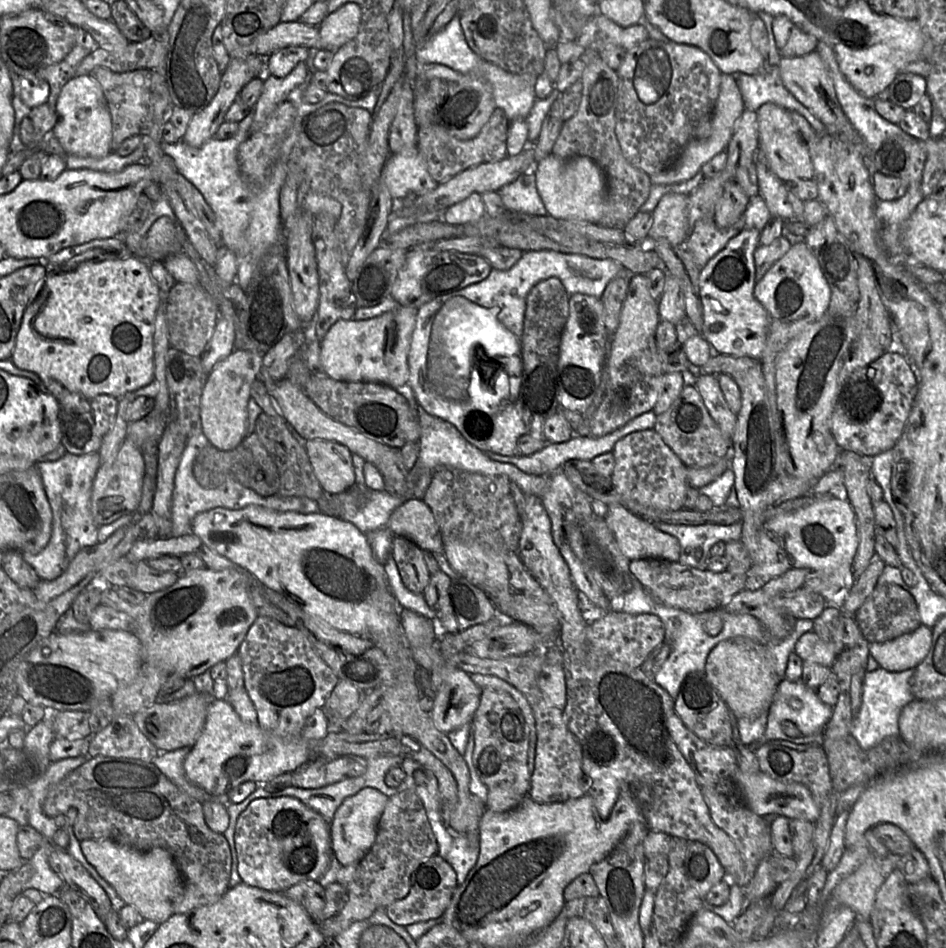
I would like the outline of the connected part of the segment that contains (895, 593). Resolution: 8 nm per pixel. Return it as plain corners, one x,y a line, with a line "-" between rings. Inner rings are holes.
897,584
876,585
855,613
854,619
869,643
893,640
913,632
922,624
914,597

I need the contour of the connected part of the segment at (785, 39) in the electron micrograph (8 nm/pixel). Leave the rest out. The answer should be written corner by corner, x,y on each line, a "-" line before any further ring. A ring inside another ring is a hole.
773,16
772,28
777,50
782,57
803,56
817,48
817,38
801,30
786,16

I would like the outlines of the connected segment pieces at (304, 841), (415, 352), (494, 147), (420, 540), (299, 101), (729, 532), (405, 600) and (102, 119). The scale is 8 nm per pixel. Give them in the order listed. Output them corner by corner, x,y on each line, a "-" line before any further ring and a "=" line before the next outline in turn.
258,798
237,819
235,846
243,883
283,892
303,880
318,881
325,874
332,854
330,824
297,798
=
552,250
527,251
523,253
520,260
509,270
502,271
492,268
490,274
486,279
478,283
469,285
462,290
437,297
423,304
417,312
416,323
413,330
410,349
408,353
408,366
410,371
408,384
413,390
417,404
421,406
430,415
451,423
458,429
461,435
470,444
472,444
482,452
495,453
502,456
517,456
518,440
521,436
527,434
527,428
523,421
522,410
519,400
522,376
511,376
510,372
505,369
503,360
508,360
511,357
517,357
519,360
522,360
521,338
524,329
526,298
529,291
540,281
548,279
550,277
555,277
561,281
569,295
580,293
601,298
607,284
613,278
615,278
618,272
623,268
624,266
620,262
610,258
595,259
585,255
566,254
=
496,107
480,132
472,139
459,140
435,125
419,126
417,148
426,162
432,179
441,184
460,172
488,162
497,162
508,156
507,133
509,121
505,112
=
408,499
390,516
388,528
395,536
414,542
425,552
443,553
443,537
431,509
420,499
=
310,71
306,80
288,95
287,101
294,105
297,114
293,127
283,143
271,181
263,188
250,187
240,172
237,158
239,146
249,137
254,109
239,122
239,129
231,139
213,138
200,147
191,147
184,141
172,145
160,143
161,150
171,160
177,172
199,191
215,213
220,224
222,246
240,256
236,283
244,290
266,254
285,253
286,256
286,238
288,230
292,228
293,217
304,211
302,205
310,192
310,184
303,170
293,161
289,161
288,156
298,138
303,118
323,107
317,103
307,103
303,99
304,91
311,83
312,77
313,72
=
736,522
731,525
652,523
659,531
673,536
679,543
682,541
683,545
693,543
693,549
695,549
693,554
701,561
707,562
709,551
715,543
720,541
724,543
739,541
742,534
742,522
=
392,559
384,564
388,583
399,605
403,609
410,609
426,618
437,621
437,612
433,611
427,604
423,595
409,591
401,578
398,568
=
89,74
73,77
62,87
57,98
55,111
57,121
52,130
66,154
101,158
111,152
111,115
101,86

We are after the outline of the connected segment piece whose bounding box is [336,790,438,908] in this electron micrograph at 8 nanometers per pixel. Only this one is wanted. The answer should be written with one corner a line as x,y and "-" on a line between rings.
405,790
388,797
388,801
378,823
374,844
358,862
342,866
337,872
336,882
354,894
369,899
378,908
385,908
408,894
410,889
410,876
414,869
423,860
437,854
437,851
437,841
420,797
413,790

